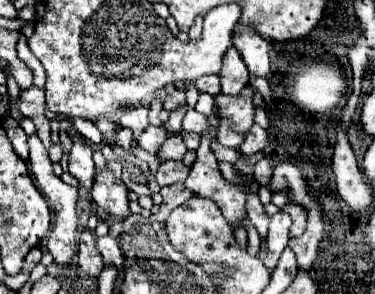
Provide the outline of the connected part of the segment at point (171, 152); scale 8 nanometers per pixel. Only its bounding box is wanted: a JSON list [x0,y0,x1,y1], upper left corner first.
[159,133,187,161]

